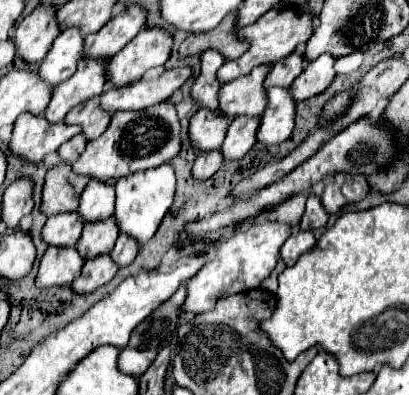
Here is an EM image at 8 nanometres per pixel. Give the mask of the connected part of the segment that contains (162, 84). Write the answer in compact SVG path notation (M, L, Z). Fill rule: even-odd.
M191 68L165 70L155 80L139 80L119 90L107 90L101 94L101 108L109 114L119 110L143 110L167 100L183 82L191 76Z

